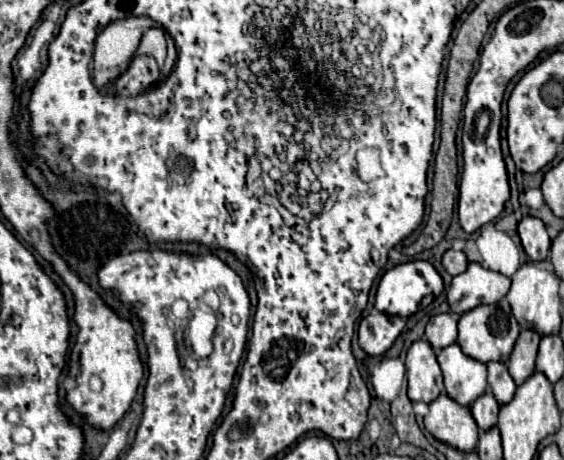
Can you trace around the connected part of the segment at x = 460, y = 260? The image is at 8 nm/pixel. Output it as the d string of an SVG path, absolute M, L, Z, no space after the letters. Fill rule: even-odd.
M447 250L443 254L443 268L451 274L451 276L457 276L461 272L467 270L467 256L463 252L457 252L457 250Z

